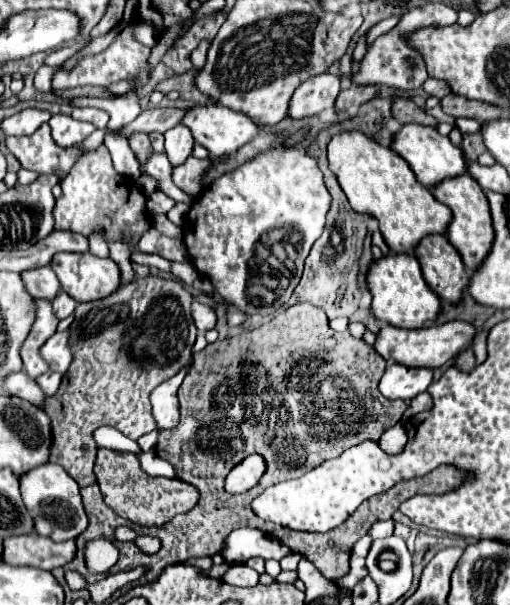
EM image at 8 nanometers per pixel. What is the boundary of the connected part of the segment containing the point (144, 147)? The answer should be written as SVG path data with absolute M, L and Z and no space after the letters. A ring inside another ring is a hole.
M135 132L135 134L129 136L129 146L131 146L133 154L135 154L139 161L141 174L145 174L144 165L149 156L153 153L149 136L147 136L147 134L141 134L141 132Z

